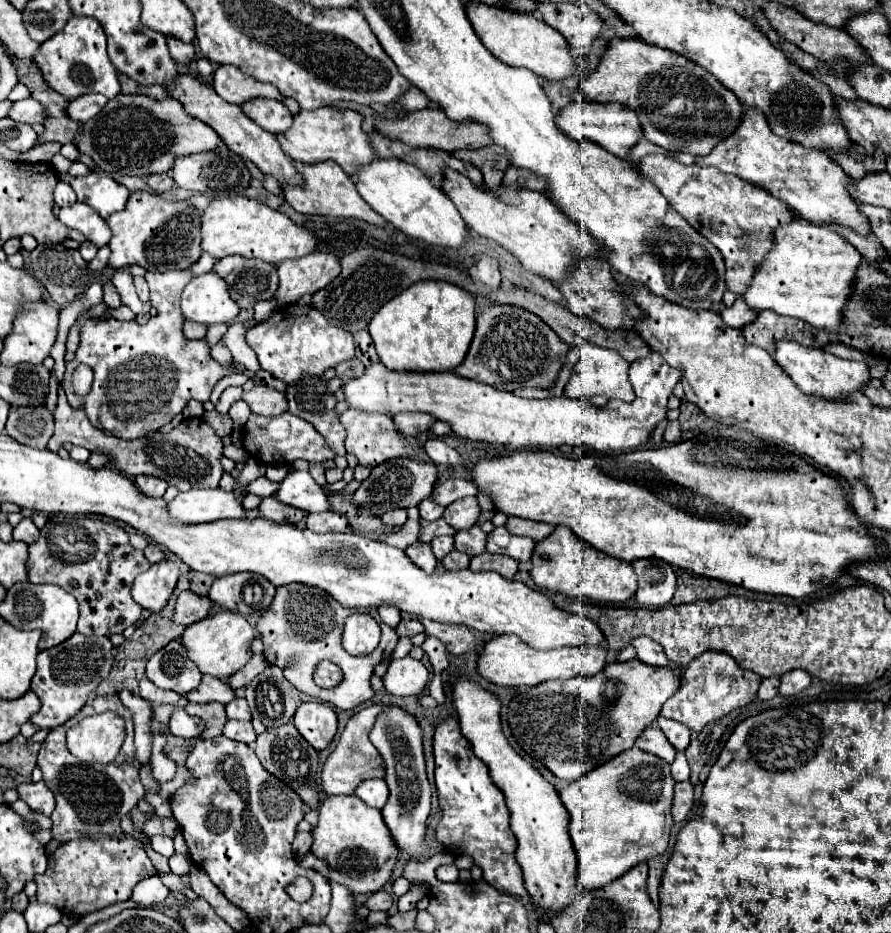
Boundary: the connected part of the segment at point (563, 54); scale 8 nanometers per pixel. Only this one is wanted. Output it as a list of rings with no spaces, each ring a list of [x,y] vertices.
[[[478,1],[466,3],[466,15],[476,35],[482,39],[482,43],[492,51],[494,57],[498,57],[506,65],[526,67],[550,81],[566,79],[576,71],[576,63],[572,59],[566,39],[536,15],[510,13],[510,9],[494,9],[492,5],[478,5]]]

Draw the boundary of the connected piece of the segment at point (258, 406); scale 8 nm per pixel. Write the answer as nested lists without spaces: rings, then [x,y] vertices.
[[[256,385],[250,391],[242,393],[242,399],[250,405],[252,413],[258,415],[282,415],[286,413],[286,395],[272,387]]]

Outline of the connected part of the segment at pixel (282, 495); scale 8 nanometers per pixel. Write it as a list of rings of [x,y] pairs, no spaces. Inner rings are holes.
[[[292,471],[284,477],[284,481],[280,483],[280,489],[276,493],[276,499],[298,507],[302,511],[328,511],[330,509],[330,499],[324,491],[324,487],[320,487],[308,471]]]

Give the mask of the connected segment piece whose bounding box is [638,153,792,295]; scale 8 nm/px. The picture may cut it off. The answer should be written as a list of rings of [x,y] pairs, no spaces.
[[[646,155],[638,163],[642,179],[654,183],[658,191],[668,199],[670,207],[678,211],[702,237],[716,245],[726,261],[726,285],[730,291],[746,293],[754,269],[764,261],[772,247],[772,233],[776,227],[792,221],[792,209],[774,199],[764,189],[758,189],[740,177],[726,175],[718,169],[684,165],[666,155]]]

